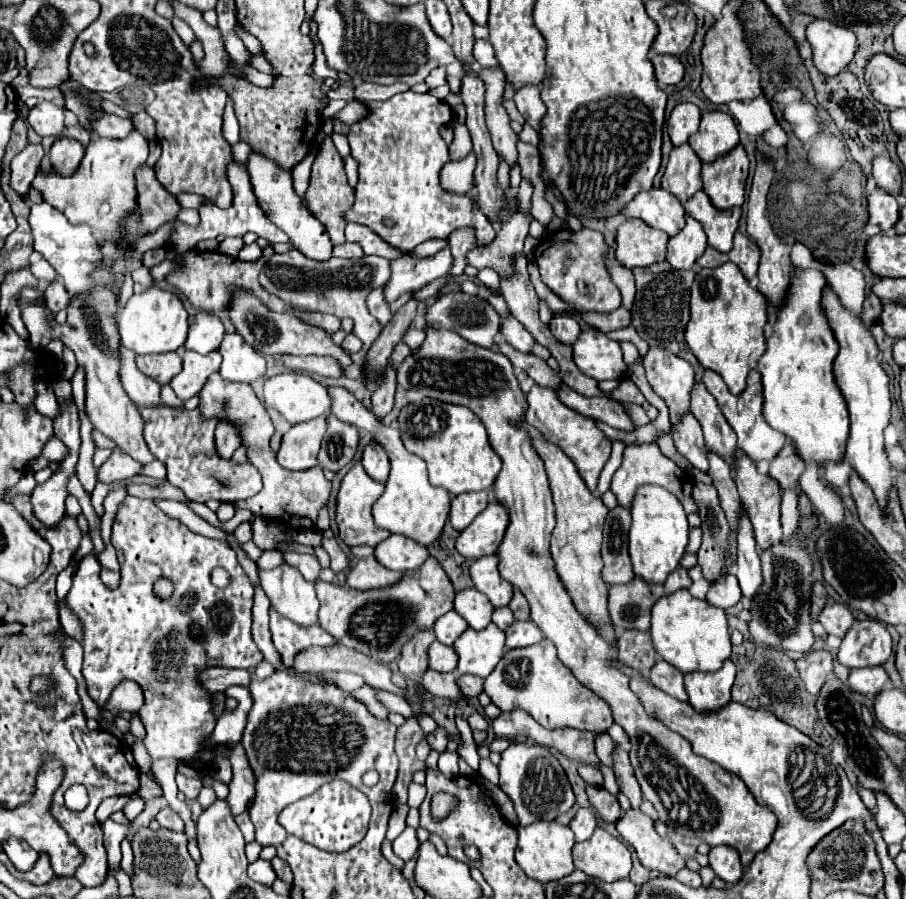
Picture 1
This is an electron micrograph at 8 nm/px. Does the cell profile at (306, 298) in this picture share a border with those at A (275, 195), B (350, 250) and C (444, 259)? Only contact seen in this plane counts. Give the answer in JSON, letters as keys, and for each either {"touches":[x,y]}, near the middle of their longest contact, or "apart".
{"A":{"touches":[310,258]},"B":{"touches":[347,258]},"C":{"touches":[388,274]}}

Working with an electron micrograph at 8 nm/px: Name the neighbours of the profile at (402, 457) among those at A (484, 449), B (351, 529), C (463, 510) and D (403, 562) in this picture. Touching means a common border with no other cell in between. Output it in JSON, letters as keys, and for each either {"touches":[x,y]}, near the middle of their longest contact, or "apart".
{"A":{"touches":[424,461]},"B":{"touches":[373,515]},"C":{"touches":[449,509]},"D":{"touches":[410,537]}}

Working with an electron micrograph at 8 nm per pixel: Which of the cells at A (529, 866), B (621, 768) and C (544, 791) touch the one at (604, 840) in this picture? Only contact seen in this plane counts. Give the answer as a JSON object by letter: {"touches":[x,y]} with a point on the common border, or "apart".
{"A":{"touches":[572,856]},"B":"apart","C":"apart"}

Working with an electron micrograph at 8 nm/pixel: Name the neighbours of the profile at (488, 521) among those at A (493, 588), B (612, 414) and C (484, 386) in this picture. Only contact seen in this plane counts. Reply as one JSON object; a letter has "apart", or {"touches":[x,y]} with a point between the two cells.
{"A":{"touches":[484,556]},"B":"apart","C":{"touches":[507,525]}}

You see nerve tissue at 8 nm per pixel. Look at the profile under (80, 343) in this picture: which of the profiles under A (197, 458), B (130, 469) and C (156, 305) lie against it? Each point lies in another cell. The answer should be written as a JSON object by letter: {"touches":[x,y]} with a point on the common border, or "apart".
{"A":{"touches":[142,432]},"B":{"touches":[130,456]},"C":{"touches":[117,328]}}

